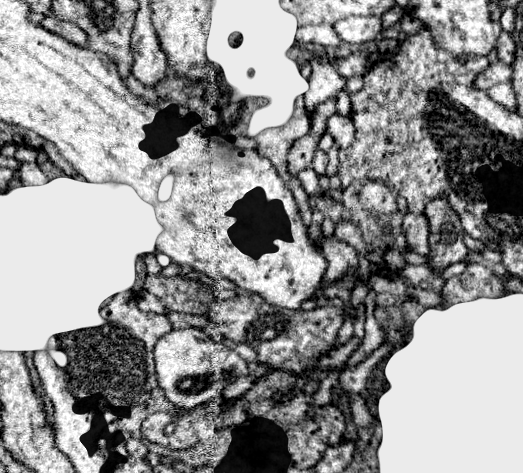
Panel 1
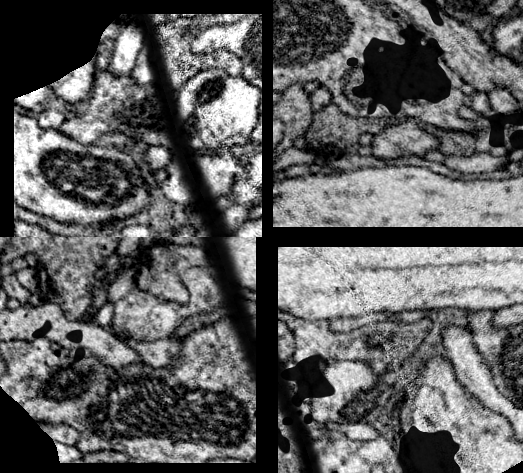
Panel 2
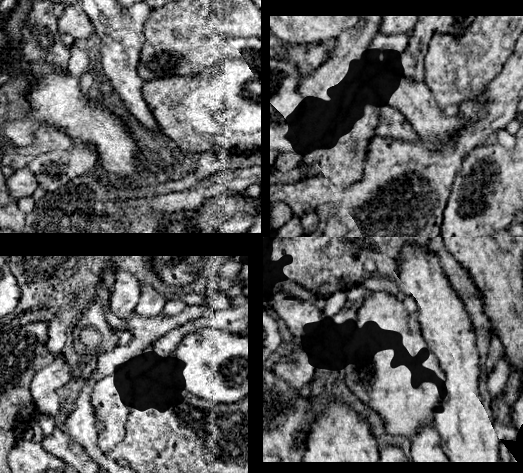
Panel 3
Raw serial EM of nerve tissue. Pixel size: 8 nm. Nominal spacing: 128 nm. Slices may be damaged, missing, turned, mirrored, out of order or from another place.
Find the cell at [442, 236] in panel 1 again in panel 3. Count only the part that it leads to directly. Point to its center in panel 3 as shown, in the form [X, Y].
[392, 124]

